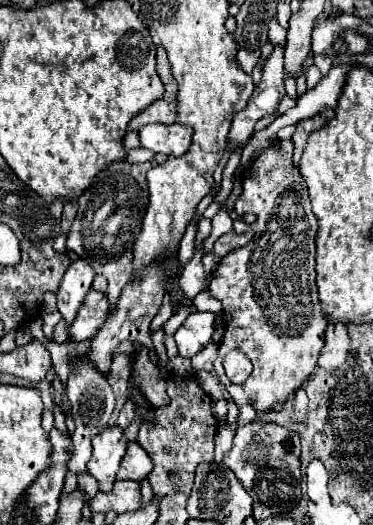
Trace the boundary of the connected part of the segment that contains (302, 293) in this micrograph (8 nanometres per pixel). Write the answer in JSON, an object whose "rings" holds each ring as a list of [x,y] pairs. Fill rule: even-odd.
{"rings":[[[281,140],[277,150],[267,150],[261,158],[253,162],[243,172],[243,190],[235,202],[237,214],[253,212],[257,220],[253,224],[245,224],[241,218],[235,220],[233,230],[243,234],[253,230],[255,236],[249,244],[229,252],[217,264],[217,270],[209,280],[209,294],[223,304],[225,316],[225,332],[219,344],[219,356],[215,360],[215,374],[237,402],[237,406],[253,404],[255,410],[273,410],[275,404],[283,404],[287,394],[295,392],[315,370],[319,352],[325,344],[325,328],[327,320],[319,306],[317,286],[315,286],[315,234],[317,234],[317,218],[311,210],[309,194],[305,178],[301,170],[293,164],[293,142]],[[231,350],[241,350],[253,364],[251,376],[243,384],[231,384],[223,370],[223,360]]]}

